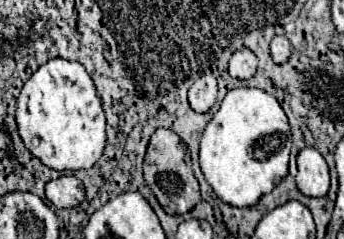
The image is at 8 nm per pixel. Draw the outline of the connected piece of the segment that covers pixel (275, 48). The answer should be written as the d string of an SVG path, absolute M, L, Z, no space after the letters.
M273 36L271 40L271 56L277 64L283 64L289 60L291 56L291 42L285 38L285 36Z

